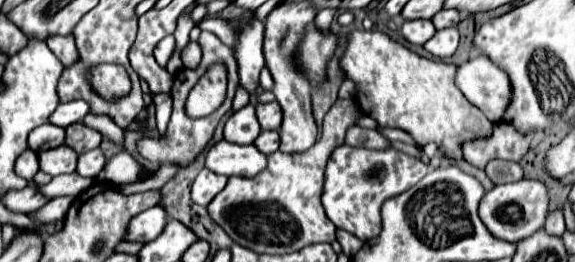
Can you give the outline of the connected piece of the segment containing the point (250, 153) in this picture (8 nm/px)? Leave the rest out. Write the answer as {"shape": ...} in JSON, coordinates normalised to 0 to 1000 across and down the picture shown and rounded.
{"shape":[[[383,534],[358,588],[358,641],[390,672],[435,679],[456,656],[459,626],[463,626],[463,595],[438,550],[417,557]]]}

